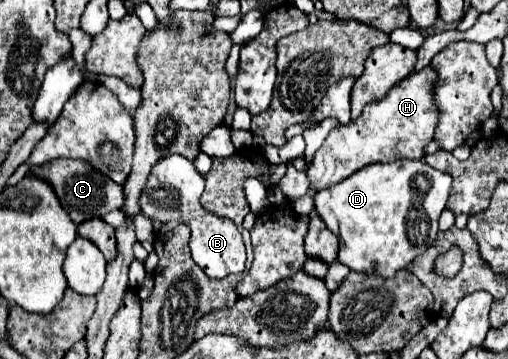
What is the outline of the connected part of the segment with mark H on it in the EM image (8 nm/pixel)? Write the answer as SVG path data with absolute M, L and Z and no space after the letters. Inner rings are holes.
M425 66L421 72L413 72L401 82L397 82L387 96L367 104L357 120L349 124L335 126L325 138L323 146L313 158L307 170L311 188L315 192L341 182L363 166L375 162L393 162L398 159L421 160L425 156L425 146L433 140L439 110L433 102L433 90L437 82L437 72L433 66ZM347 158L347 160L341 160Z

